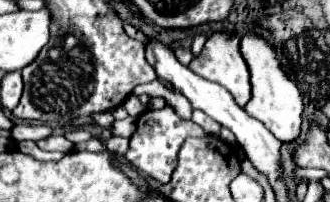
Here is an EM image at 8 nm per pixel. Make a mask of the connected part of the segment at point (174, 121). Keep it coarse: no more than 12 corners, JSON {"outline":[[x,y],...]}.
{"outline":[[173,107],[137,117],[125,159],[169,183],[185,139],[205,131]]}

